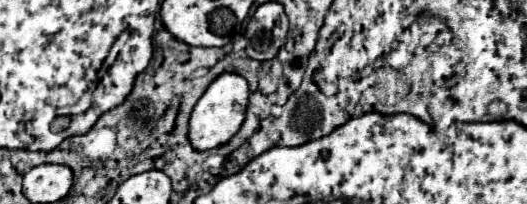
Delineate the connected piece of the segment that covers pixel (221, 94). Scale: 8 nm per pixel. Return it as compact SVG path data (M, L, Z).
M223 73L219 75L203 93L199 103L195 105L191 119L189 119L189 141L197 151L209 151L215 147L225 145L243 125L245 109L247 109L249 85L245 77L237 73Z

